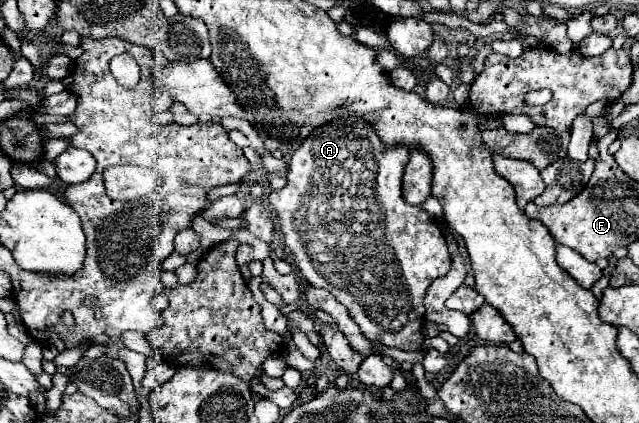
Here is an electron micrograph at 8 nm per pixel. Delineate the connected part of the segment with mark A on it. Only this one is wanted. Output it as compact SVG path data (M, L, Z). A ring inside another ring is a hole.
M337 120L333 124L313 130L313 136L309 136L299 146L299 150L289 160L287 186L277 192L271 192L269 204L277 214L277 224L279 224L279 232L283 234L283 244L285 244L287 252L291 254L295 270L301 278L305 278L311 286L329 290L335 296L335 300L341 302L349 310L349 316L355 320L355 324L359 326L359 330L363 332L365 338L369 338L373 342L381 342L391 348L423 350L423 338L425 338L425 334L423 334L423 314L425 314L423 298L425 298L425 292L433 280L447 276L449 266L451 266L451 256L447 252L445 236L441 234L435 220L423 208L407 204L401 196L401 172L403 172L407 160L409 160L407 148L385 148L385 144L381 144L381 140L377 140L377 134L373 128L369 128L369 124L361 124L361 120Z

